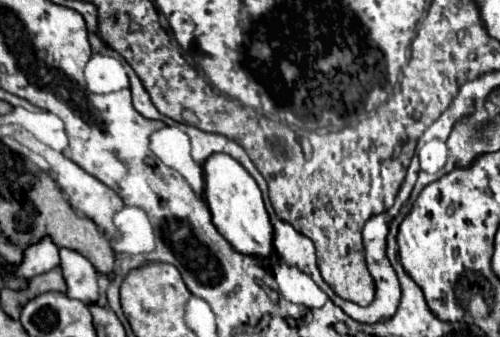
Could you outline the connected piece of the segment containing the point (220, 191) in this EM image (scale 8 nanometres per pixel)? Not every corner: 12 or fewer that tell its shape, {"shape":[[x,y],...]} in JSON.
{"shape":[[228,154],[204,168],[204,200],[234,250],[268,266],[272,224],[254,178]]}

